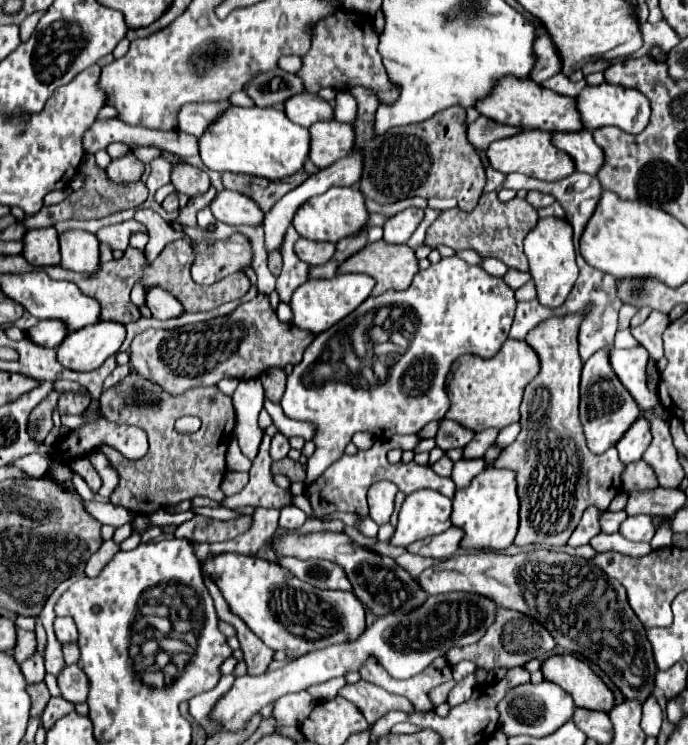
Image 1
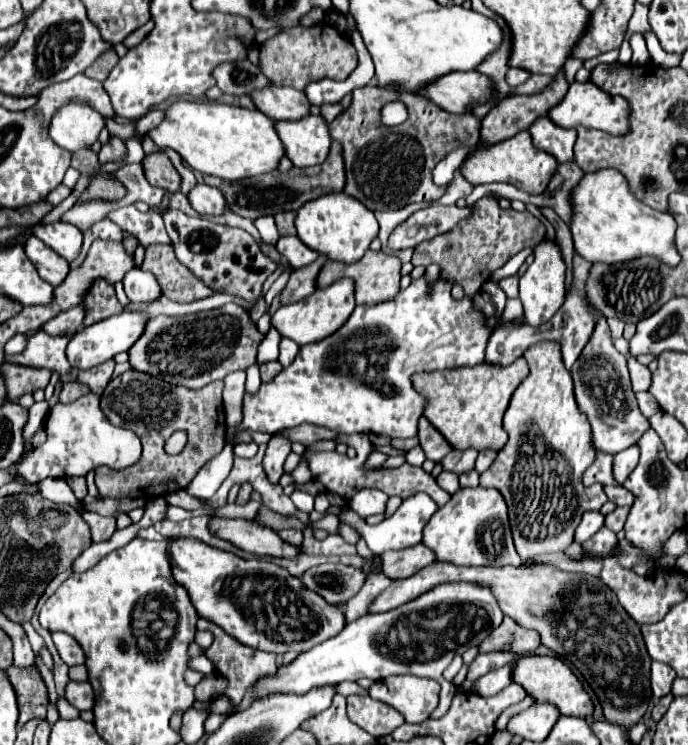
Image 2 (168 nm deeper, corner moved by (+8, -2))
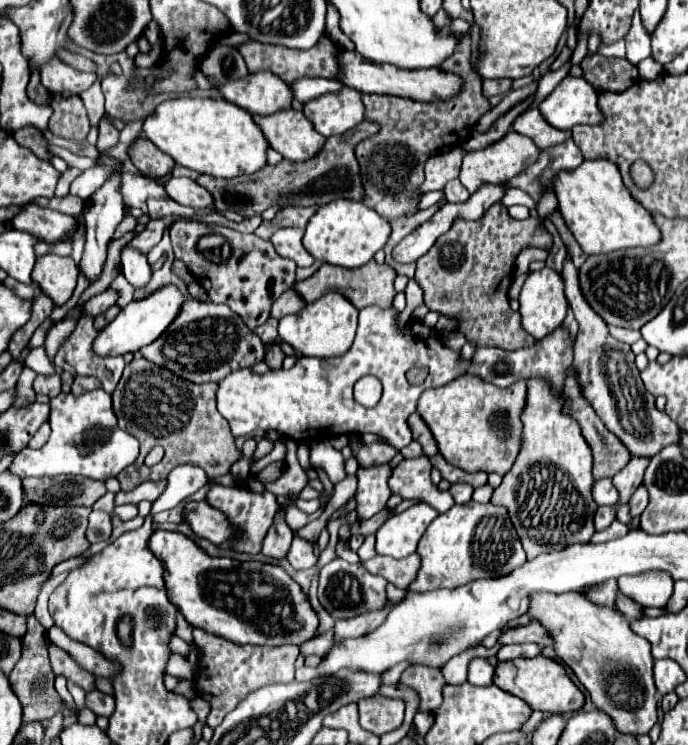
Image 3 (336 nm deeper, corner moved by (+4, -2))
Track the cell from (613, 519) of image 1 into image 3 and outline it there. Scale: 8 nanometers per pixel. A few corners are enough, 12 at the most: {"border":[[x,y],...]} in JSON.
{"border":[[646,486],[632,494],[628,506],[634,518],[648,506]]}

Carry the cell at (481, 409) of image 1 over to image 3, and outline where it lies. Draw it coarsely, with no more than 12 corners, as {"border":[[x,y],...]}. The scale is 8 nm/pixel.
{"border":[[462,374],[418,414],[438,452],[504,476],[522,448],[526,382]]}

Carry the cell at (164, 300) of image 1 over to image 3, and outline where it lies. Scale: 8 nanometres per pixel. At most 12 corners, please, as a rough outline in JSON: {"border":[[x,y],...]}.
{"border":[[132,246],[122,248],[120,268],[134,288],[152,276],[146,256]]}

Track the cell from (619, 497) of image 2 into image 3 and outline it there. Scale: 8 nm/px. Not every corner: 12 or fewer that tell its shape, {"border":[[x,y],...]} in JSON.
{"border":[[610,478],[596,480],[594,500],[598,506],[618,502],[618,490]]}

